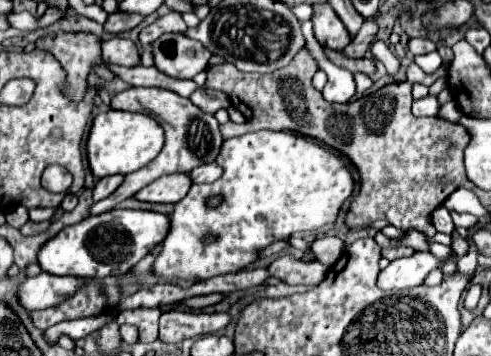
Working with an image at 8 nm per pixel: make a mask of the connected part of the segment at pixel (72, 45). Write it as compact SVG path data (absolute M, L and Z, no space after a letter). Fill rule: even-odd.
M57 32L55 36L37 40L37 48L49 50L59 58L61 66L67 70L69 88L67 96L81 100L87 88L87 72L91 66L101 62L101 40L93 34L65 34Z

